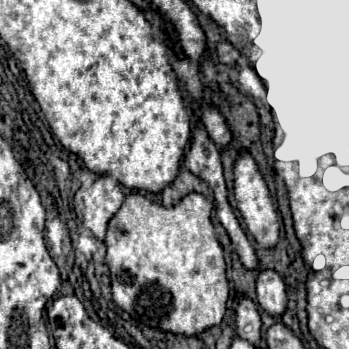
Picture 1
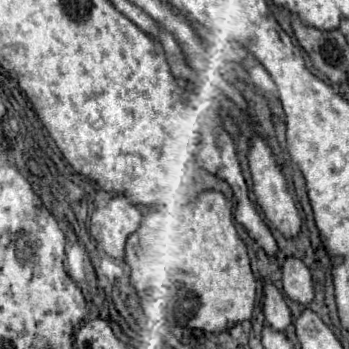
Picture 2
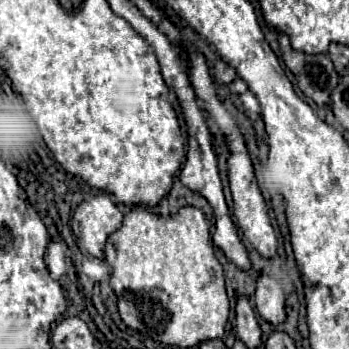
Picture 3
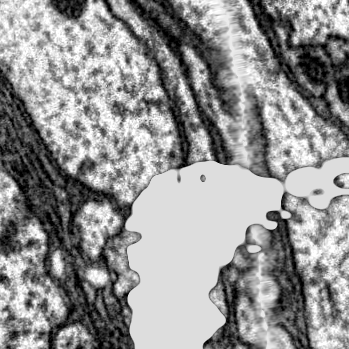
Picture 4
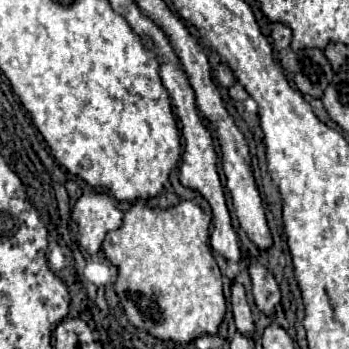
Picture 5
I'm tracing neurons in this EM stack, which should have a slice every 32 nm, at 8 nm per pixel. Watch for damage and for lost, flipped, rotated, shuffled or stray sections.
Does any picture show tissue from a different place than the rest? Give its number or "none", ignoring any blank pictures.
none

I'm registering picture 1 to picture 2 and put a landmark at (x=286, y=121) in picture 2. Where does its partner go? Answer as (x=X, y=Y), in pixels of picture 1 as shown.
(x=272, y=129)

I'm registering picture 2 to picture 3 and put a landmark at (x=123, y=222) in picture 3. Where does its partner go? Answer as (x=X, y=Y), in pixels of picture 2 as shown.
(x=141, y=222)

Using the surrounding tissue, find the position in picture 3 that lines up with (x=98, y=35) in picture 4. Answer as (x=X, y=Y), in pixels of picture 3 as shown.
(x=97, y=30)

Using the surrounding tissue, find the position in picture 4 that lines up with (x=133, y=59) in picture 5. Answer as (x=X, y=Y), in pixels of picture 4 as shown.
(x=134, y=64)

